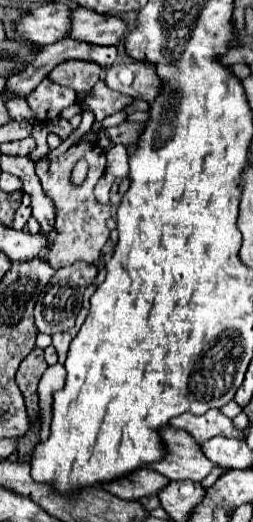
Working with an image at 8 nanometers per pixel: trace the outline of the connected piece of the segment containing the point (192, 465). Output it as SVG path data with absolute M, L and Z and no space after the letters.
M169 426L161 432L161 436L167 444L169 454L165 456L165 460L149 464L149 468L165 474L169 480L201 482L217 466L209 462L205 454L201 454L201 446L185 430Z

